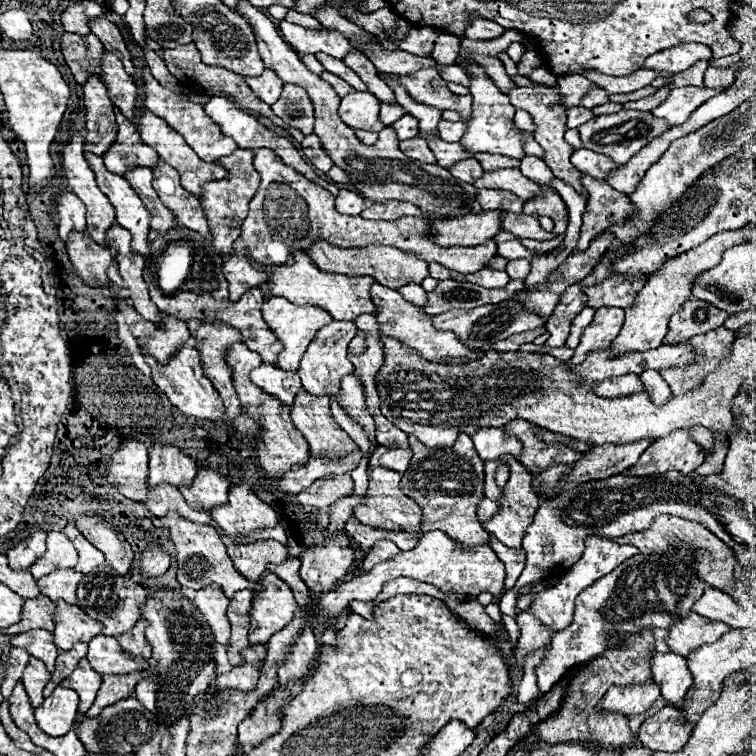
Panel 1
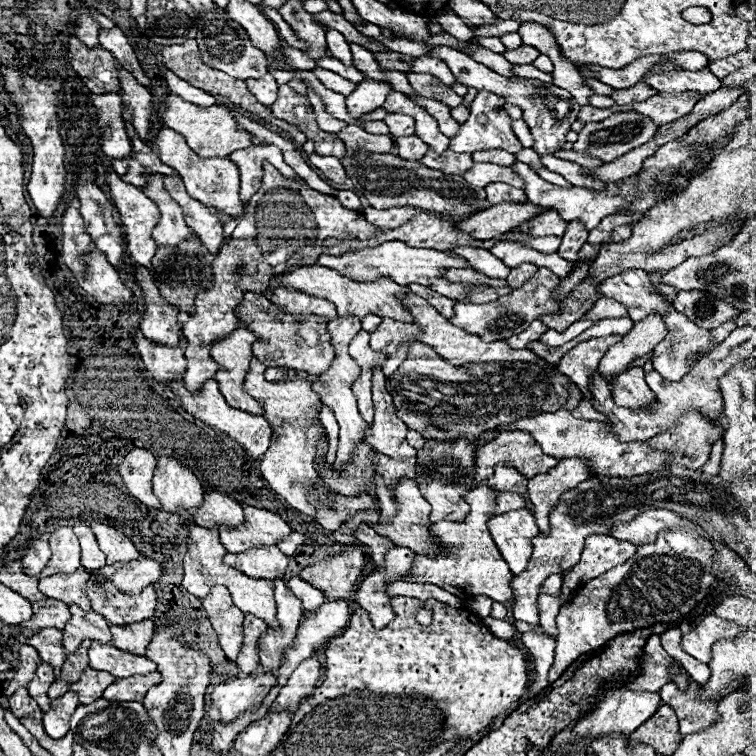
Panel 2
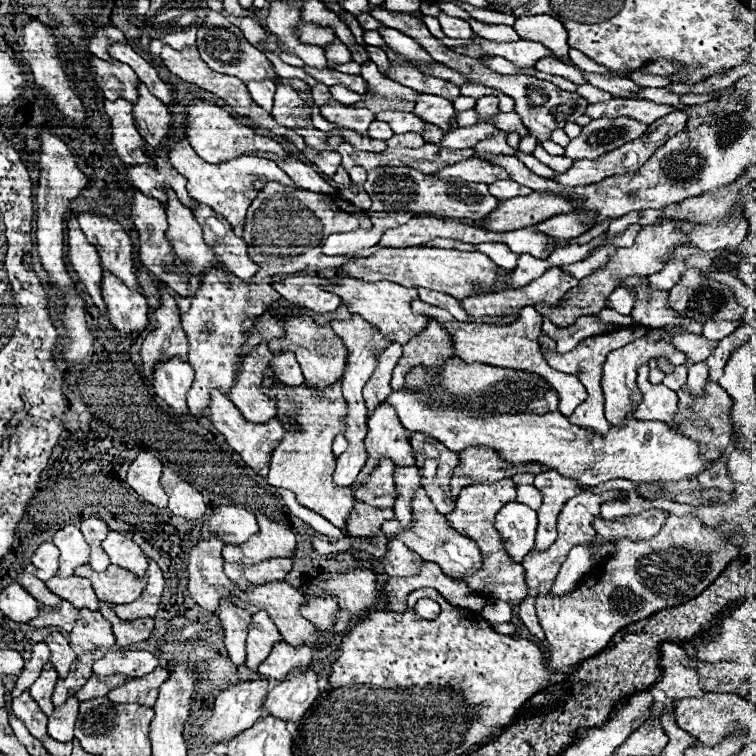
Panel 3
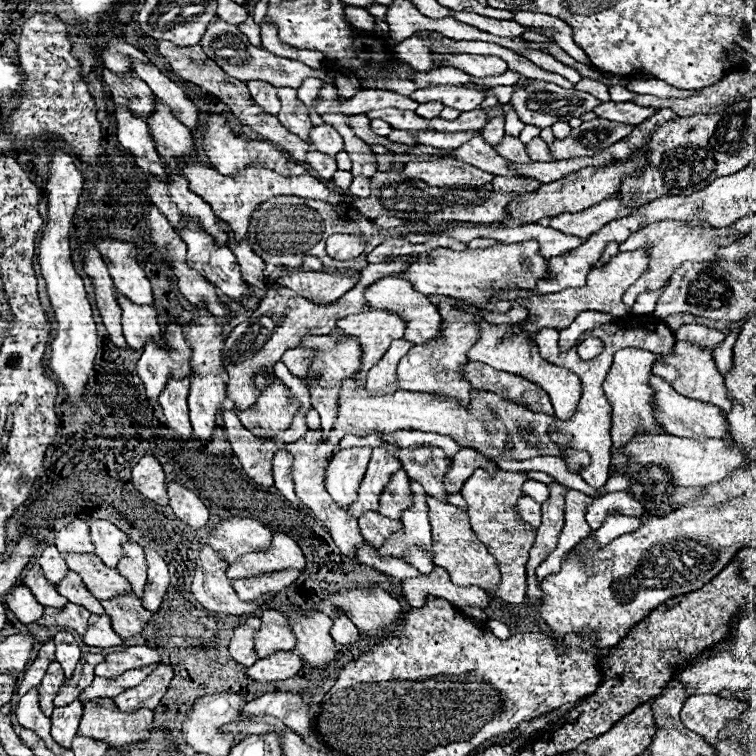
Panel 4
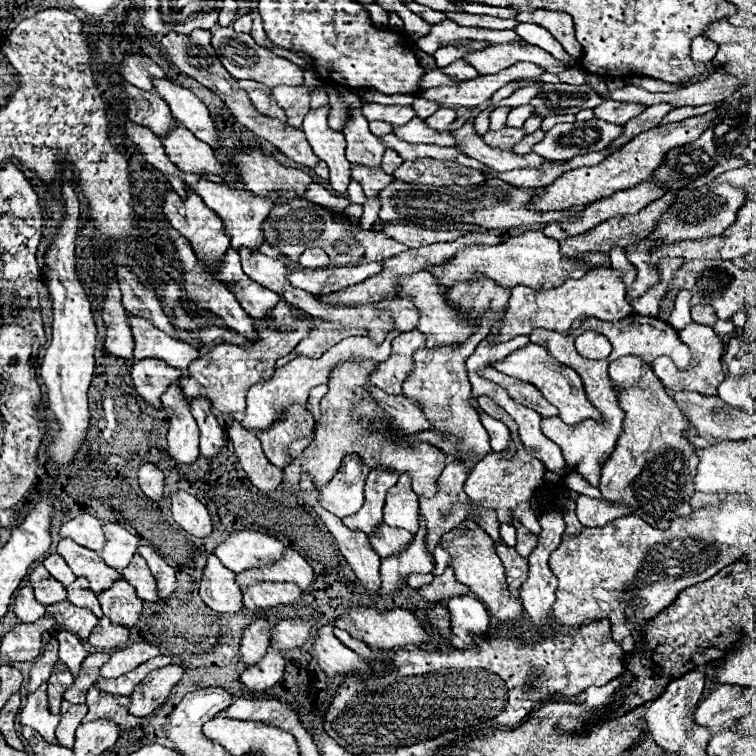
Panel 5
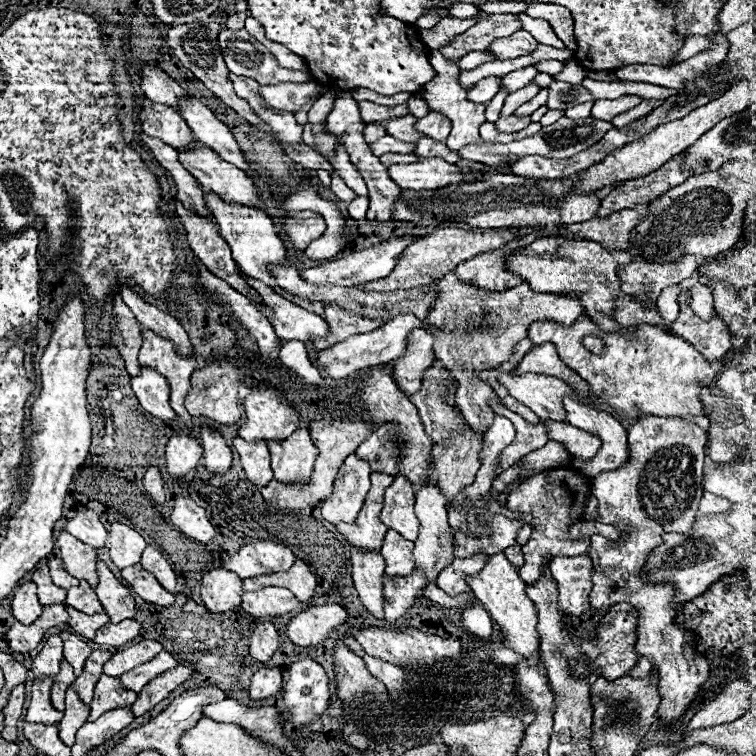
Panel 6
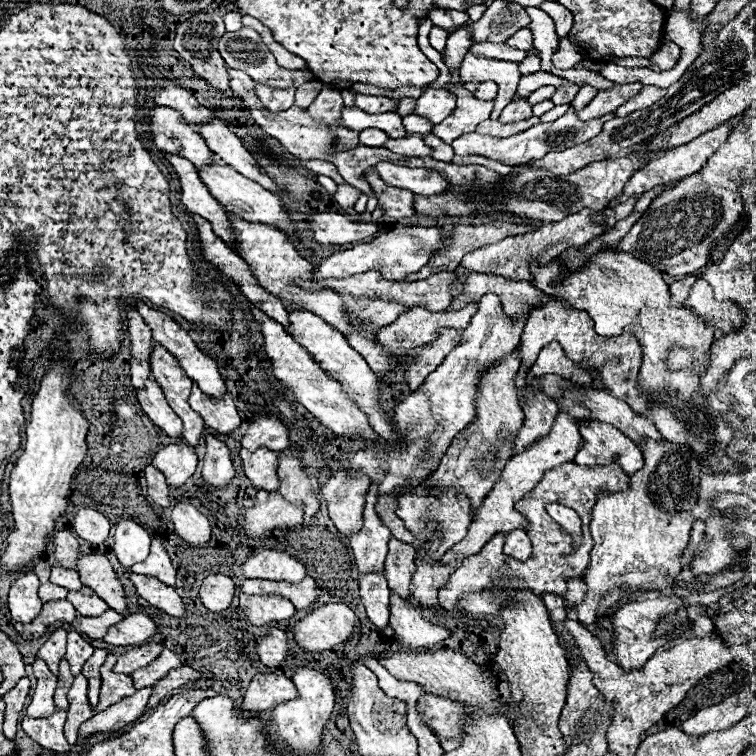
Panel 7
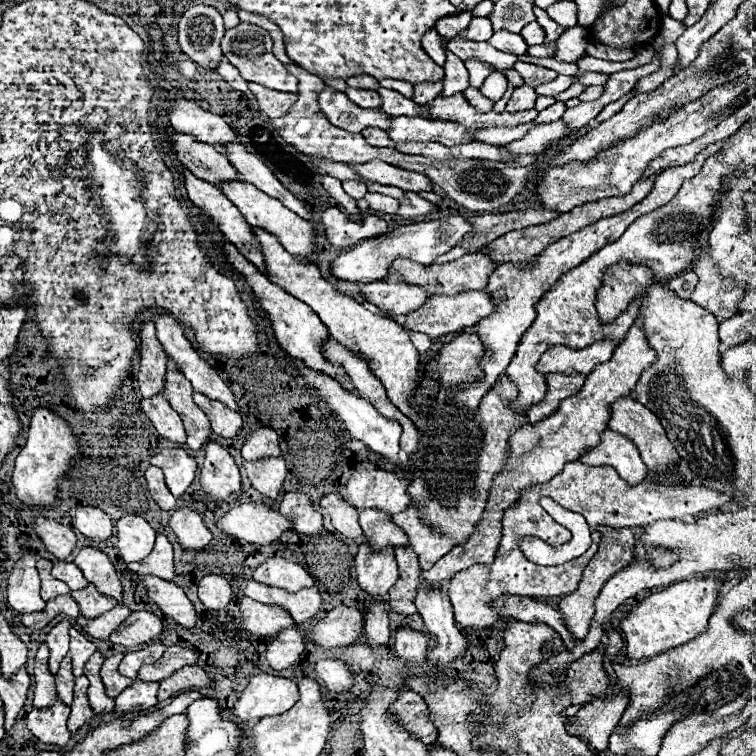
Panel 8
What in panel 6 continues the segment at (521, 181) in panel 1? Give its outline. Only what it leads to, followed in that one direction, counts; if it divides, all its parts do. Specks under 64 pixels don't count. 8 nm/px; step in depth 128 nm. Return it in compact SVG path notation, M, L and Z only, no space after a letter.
M424 158L416 164L392 164L388 174L404 190L436 190L440 186L470 182L456 164L440 158Z

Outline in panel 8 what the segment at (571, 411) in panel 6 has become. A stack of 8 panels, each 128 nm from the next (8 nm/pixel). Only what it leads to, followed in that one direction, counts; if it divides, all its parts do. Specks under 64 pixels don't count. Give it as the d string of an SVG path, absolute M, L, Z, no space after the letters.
M606 430L600 434L602 442L590 448L580 460L590 466L612 466L630 486L638 486L648 478L648 468L644 466L638 448L622 434Z

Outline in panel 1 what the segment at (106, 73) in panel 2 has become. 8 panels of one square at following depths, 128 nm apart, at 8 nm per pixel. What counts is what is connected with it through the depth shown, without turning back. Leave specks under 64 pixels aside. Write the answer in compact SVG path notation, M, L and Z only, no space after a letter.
M66 32L62 36L62 54L78 84L86 84L90 76L100 78L100 72L102 72L100 60L104 54L104 46L96 36L92 34L80 36L80 34Z

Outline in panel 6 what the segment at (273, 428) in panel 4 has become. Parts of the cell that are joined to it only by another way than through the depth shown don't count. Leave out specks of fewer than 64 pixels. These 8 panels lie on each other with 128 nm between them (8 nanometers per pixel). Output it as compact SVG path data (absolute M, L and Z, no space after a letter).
M300 428L282 442L268 442L274 478L288 486L310 482L314 458L318 454L308 428Z

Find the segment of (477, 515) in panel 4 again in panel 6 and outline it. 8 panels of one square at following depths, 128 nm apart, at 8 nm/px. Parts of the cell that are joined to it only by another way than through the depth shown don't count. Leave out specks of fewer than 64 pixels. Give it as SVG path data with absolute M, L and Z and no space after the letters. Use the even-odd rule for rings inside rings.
M490 404L494 408L494 412L498 416L506 416L514 426L516 426L516 438L510 446L506 446L500 454L500 468L498 468L498 474L504 472L508 466L520 462L528 452L544 446L548 442L546 438L546 424L540 420L538 424L530 424L522 418L512 418L512 412L502 408L500 404ZM515 544L510 546L506 549L506 558L514 564L517 571L523 566L524 564L524 556L522 552L522 547L519 544Z

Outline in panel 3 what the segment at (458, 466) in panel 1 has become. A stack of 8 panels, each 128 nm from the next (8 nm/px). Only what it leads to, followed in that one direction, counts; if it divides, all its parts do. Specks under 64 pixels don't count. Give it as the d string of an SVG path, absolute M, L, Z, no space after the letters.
M412 440L412 444L416 454L416 466L422 466L420 468L422 488L428 492L430 500L440 512L444 514L452 512L456 502L450 496L448 484L452 478L452 470L458 464L458 454L450 452L440 442L432 440L432 458L428 458L424 454L424 440Z

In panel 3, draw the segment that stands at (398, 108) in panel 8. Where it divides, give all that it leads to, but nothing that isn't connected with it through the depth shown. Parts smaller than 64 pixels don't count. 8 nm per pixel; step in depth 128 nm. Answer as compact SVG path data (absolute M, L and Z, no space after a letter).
M422 94L420 100L416 102L414 114L420 116L422 120L426 120L428 124L436 124L442 130L450 128L450 116L454 114L452 102L442 98L442 96L434 96L434 94Z

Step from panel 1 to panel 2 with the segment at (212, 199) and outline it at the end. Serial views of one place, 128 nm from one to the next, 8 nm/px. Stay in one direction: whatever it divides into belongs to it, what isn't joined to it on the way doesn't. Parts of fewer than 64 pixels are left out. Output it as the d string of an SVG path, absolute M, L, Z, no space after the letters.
M250 146L240 152L232 152L228 156L234 164L240 168L240 198L242 202L248 202L252 192L256 192L262 184L262 162L270 162L279 172L296 180L300 184L306 184L302 178L296 178L296 172L284 162L282 152L276 146Z

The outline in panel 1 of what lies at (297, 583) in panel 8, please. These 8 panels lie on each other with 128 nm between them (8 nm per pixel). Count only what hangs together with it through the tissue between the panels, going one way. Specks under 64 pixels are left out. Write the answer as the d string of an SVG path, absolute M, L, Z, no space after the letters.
M200 470L194 478L194 484L180 488L180 492L192 508L210 512L210 508L216 508L218 504L228 504L228 488L228 478L220 476L218 472Z

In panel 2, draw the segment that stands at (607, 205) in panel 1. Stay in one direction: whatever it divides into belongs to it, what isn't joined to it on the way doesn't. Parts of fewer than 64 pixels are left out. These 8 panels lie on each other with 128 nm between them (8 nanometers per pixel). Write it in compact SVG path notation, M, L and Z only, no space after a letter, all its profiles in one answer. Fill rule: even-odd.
M540 156L540 162L548 170L552 170L556 174L562 174L574 186L586 186L586 188L596 188L596 190L598 188L604 188L604 182L594 180L594 178L588 178L584 174L584 168L580 168L580 164L572 164L568 160L560 160L556 156ZM570 222L566 234L562 236L562 244L558 248L558 254L566 260L576 260L578 250L586 244L586 236L588 236L588 230L580 222Z

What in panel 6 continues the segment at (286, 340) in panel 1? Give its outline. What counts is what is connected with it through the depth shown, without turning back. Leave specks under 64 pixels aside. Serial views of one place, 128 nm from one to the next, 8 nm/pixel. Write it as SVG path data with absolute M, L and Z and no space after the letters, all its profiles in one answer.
M400 236L400 238L390 238L390 240L384 240L380 244L374 244L374 246L368 246L364 250L358 250L358 252L348 252L340 258L334 258L332 262L326 260L322 262L320 266L314 266L314 268L308 268L308 270L302 270L300 276L312 284L340 284L340 286L354 286L354 284L366 284L366 282L376 282L376 280L382 280L384 276L388 276L394 268L396 268L396 258L400 258L400 252L404 252L404 248L410 244L410 242L416 242L420 240L420 236Z

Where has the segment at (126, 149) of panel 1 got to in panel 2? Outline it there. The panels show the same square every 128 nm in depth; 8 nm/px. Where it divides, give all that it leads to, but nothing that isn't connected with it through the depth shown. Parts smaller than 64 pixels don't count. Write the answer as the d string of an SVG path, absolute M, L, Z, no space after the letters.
M128 124L128 136L132 140L132 156L128 158L122 158L122 160L112 160L112 166L116 170L116 174L124 180L124 182L130 182L130 184L136 184L136 186L144 186L148 176L152 172L156 174L164 174L164 176L178 176L174 168L168 168L164 162L160 162L160 158L152 152L152 148L148 144L144 144L136 130Z

